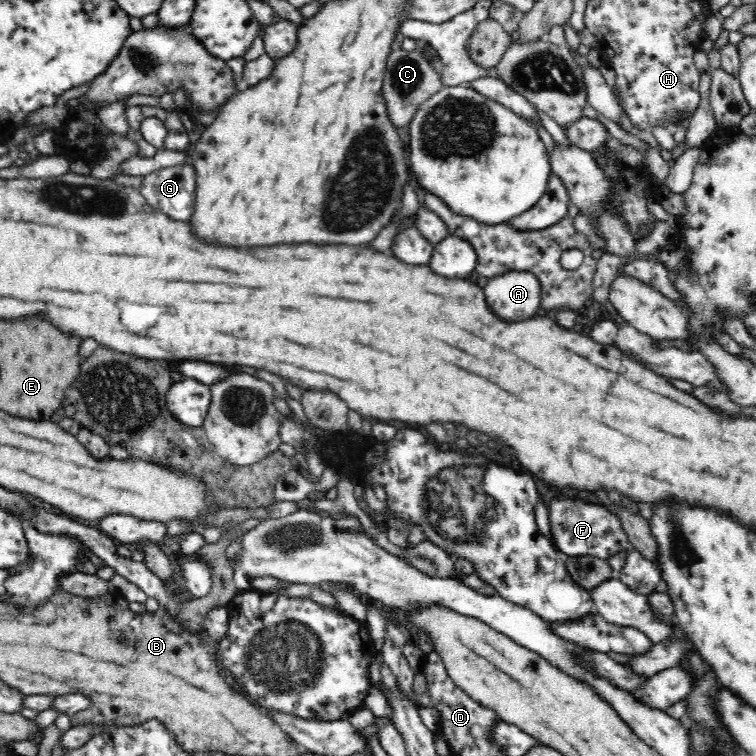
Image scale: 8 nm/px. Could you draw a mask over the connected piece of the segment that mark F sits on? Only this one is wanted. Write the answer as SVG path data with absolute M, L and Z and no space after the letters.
M557 495L550 501L548 510L553 544L566 557L594 556L608 560L617 552L628 550L631 546L622 521L606 506Z

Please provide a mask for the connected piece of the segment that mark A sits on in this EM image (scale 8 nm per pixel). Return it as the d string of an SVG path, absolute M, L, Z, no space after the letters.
M532 271L505 272L488 279L484 288L490 306L506 320L530 318L541 312L542 282Z

